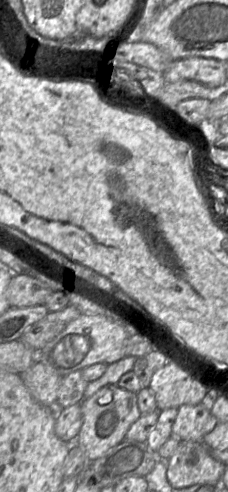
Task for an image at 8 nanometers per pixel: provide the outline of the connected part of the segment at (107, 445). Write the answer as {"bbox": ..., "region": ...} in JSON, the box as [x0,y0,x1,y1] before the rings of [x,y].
{"bbox":[75,384,142,461],"region":[[[117,384],[105,385],[93,396],[83,400],[81,412],[83,423],[75,443],[83,450],[88,461],[95,461],[124,441],[130,426],[142,415],[137,404],[137,393]]]}

